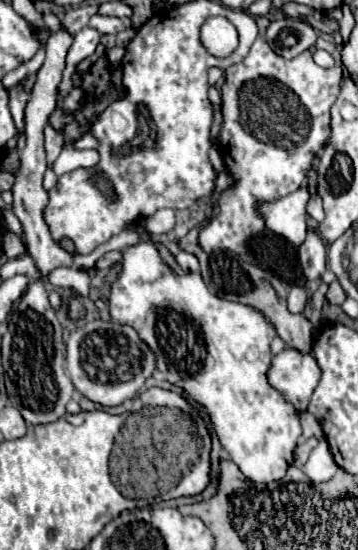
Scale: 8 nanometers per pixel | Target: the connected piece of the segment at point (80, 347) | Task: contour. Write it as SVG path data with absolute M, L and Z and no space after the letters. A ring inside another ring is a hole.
M87 321L71 331L67 339L67 373L75 389L93 403L103 407L117 407L125 399L133 399L143 387L145 379L155 371L155 357L151 349L137 337L131 327L111 321Z

